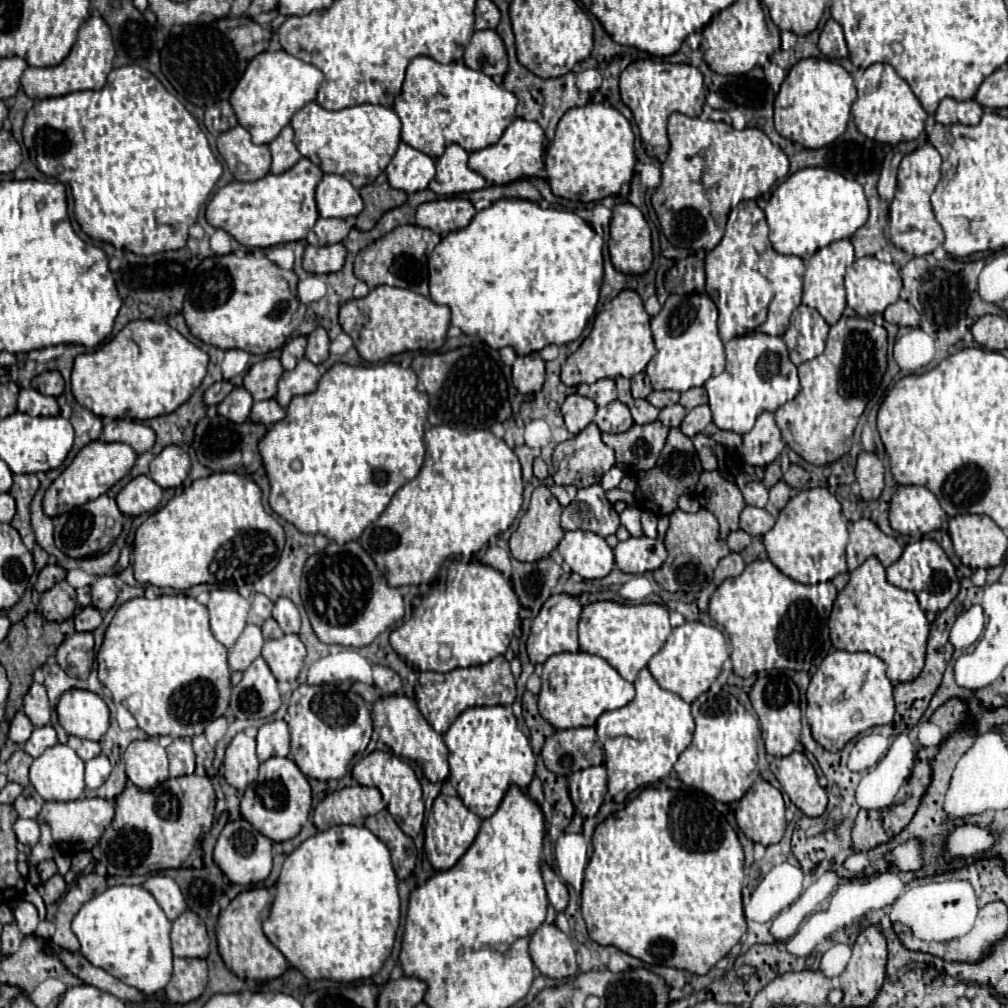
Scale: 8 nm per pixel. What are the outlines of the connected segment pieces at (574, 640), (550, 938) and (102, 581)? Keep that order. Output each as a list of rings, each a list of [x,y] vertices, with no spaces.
[[[556,594],[544,602],[540,614],[532,622],[532,630],[526,642],[526,650],[532,664],[544,664],[550,656],[560,652],[578,652],[578,620],[582,614],[582,602],[572,594]]]
[[[542,924],[530,940],[530,956],[536,968],[548,978],[568,978],[578,974],[576,950],[556,924]]]
[[[106,574],[98,576],[92,582],[92,606],[98,610],[110,610],[118,598],[118,586],[116,586],[116,576]]]

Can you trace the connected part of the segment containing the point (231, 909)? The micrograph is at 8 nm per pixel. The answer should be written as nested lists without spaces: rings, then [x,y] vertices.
[[[252,888],[240,892],[222,912],[216,924],[216,940],[218,940],[218,952],[226,964],[228,970],[232,970],[242,980],[272,980],[278,978],[286,968],[288,962],[284,954],[262,932],[262,922],[266,918],[266,912],[272,904],[272,894],[266,888]]]

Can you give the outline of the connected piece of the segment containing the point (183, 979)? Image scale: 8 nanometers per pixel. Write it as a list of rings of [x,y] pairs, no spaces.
[[[174,958],[174,974],[164,988],[166,998],[172,1004],[186,1004],[196,1000],[208,982],[206,960],[200,958]]]

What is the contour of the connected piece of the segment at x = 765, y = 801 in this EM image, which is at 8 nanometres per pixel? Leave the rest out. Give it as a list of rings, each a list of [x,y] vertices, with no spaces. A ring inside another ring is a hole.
[[[758,778],[752,788],[744,794],[742,800],[736,802],[736,822],[740,826],[740,830],[746,834],[748,840],[752,842],[760,842],[764,846],[776,844],[780,842],[780,838],[784,836],[786,830],[786,816],[784,816],[784,800],[778,788],[774,788],[770,782]]]

